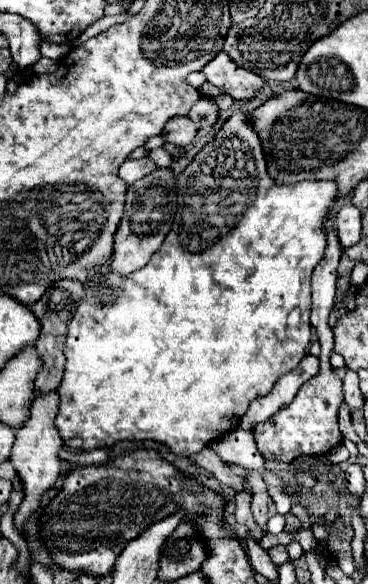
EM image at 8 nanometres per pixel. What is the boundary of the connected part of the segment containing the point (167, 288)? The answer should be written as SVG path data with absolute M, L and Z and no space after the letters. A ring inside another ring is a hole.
M238 112L234 114L218 132L214 140L210 140L198 156L188 164L188 168L178 178L178 210L176 222L172 224L170 234L166 236L160 250L152 256L152 260L136 270L132 276L116 276L116 272L108 272L104 280L88 280L84 282L84 296L80 296L76 312L68 322L66 330L66 368L62 382L58 386L58 416L54 420L56 430L60 432L66 446L76 450L94 450L94 448L112 448L116 442L122 440L154 440L166 444L172 454L176 456L192 456L206 448L210 442L226 436L234 428L238 428L240 418L244 416L248 404L260 396L272 392L276 380L296 368L300 360L306 356L310 346L310 276L316 264L324 258L326 248L326 234L322 230L322 222L332 212L336 200L336 184L334 182L298 182L298 184L276 184L268 172L264 162L264 152L256 132ZM298 308L300 310L300 324L296 328L288 326L288 314Z

